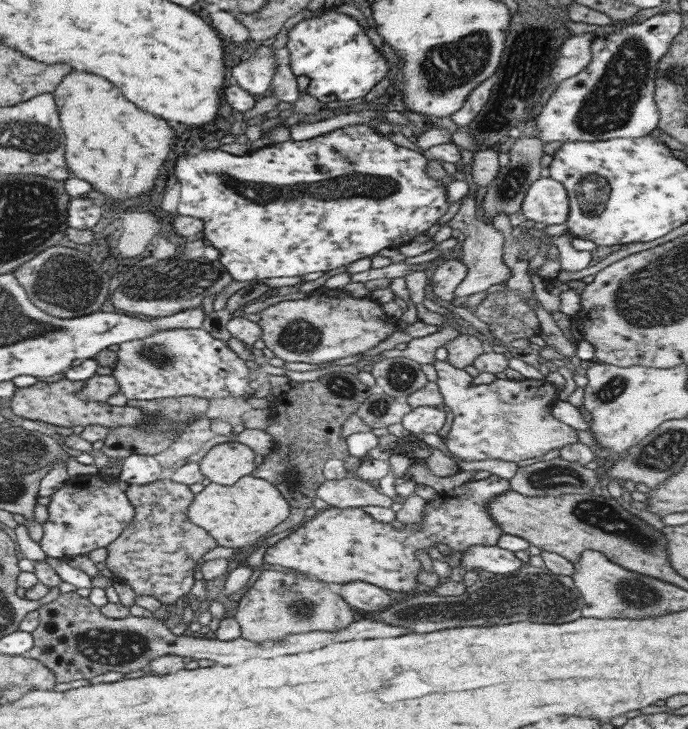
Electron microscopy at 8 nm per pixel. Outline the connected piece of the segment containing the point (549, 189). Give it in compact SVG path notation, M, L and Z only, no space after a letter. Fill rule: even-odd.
M540 177L526 192L521 211L527 225L535 222L564 224L569 215L569 198L562 183Z

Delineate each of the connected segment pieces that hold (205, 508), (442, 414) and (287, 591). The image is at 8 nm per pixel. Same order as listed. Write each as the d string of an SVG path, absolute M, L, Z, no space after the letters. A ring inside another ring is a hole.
M250 474L232 486L216 483L205 486L195 494L188 516L193 524L204 528L218 546L238 550L254 544L261 536L285 522L290 510L288 501L276 486Z
M419 406L413 408L401 422L410 431L425 432L426 434L438 434L438 431L446 424L446 408L442 406Z
M268 569L240 599L234 618L240 625L241 638L257 644L284 641L292 634L318 630L334 632L350 626L357 619L352 606L332 584L322 583L303 573L286 574Z

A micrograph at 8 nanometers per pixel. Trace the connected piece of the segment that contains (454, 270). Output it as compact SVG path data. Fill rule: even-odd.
M451 259L439 264L431 274L433 293L442 300L451 301L454 291L467 274L467 266L458 259Z

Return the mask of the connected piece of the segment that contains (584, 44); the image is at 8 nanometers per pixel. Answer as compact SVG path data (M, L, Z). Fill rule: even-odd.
M594 33L574 35L567 42L560 44L557 60L550 75L553 83L576 76L590 65L595 38Z

